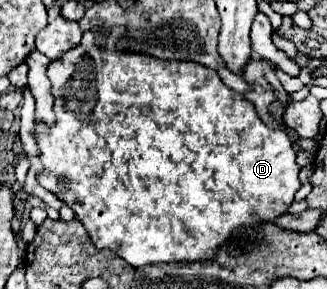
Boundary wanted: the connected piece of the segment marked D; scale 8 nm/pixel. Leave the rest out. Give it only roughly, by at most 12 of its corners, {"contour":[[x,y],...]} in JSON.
{"contour":[[48,64],[38,182],[130,266],[288,212],[296,152],[216,70]]}

